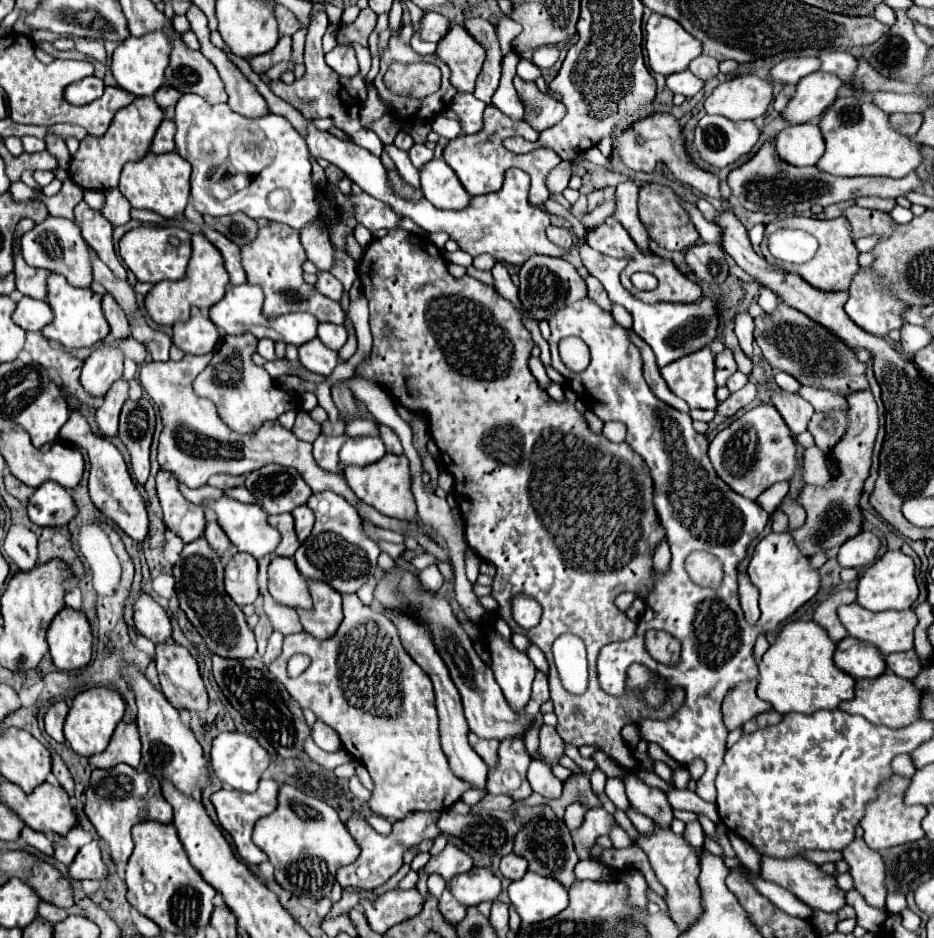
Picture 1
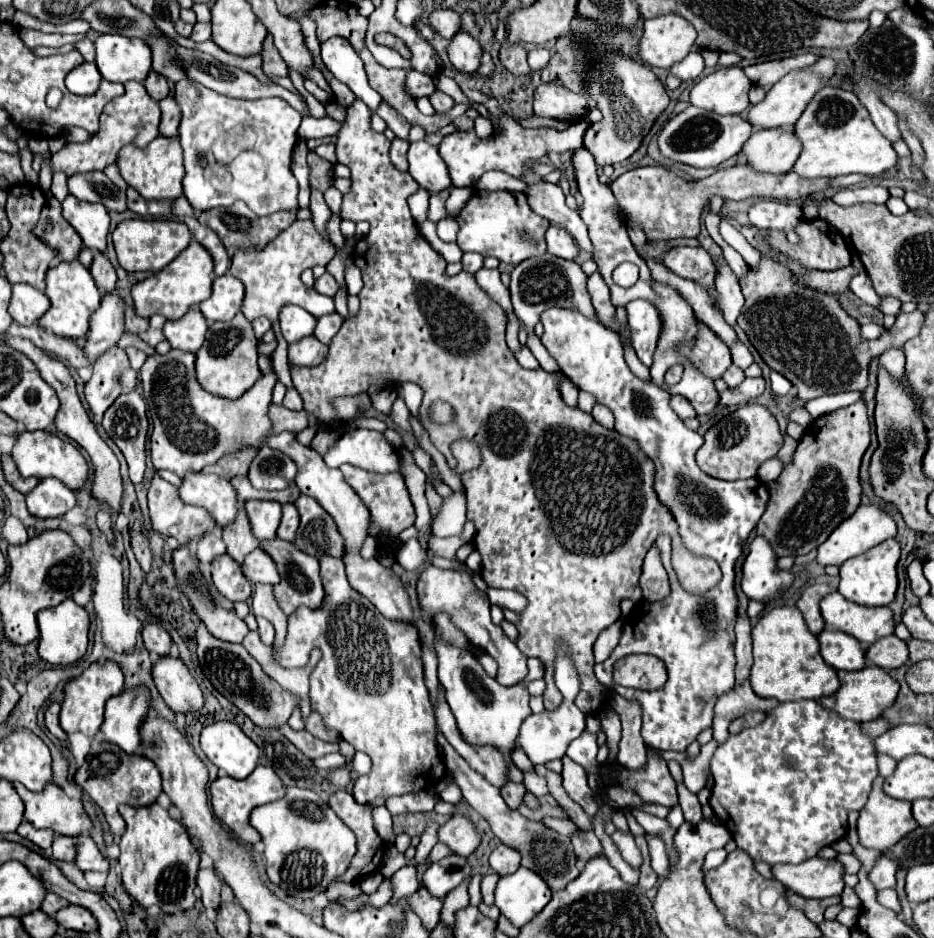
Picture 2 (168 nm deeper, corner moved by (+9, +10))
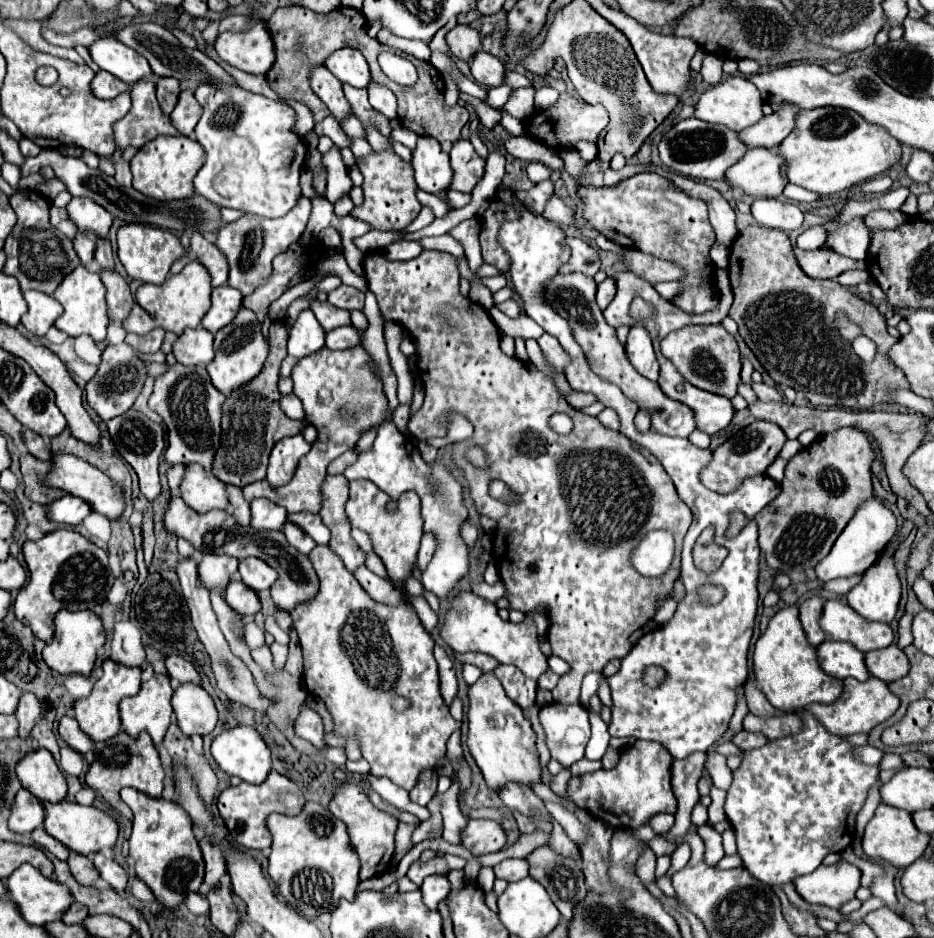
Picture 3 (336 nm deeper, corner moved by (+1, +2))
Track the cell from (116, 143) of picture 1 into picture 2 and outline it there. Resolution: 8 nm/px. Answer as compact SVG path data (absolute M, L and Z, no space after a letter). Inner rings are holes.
M125 82L125 94L121 98L111 100L103 114L101 114L101 128L95 136L91 136L85 144L67 144L63 150L53 154L51 158L51 170L65 172L67 176L75 172L89 172L89 170L103 170L107 164L115 162L117 152L125 144L137 144L139 148L145 148L153 138L159 134L159 104L147 94L145 86L141 82Z

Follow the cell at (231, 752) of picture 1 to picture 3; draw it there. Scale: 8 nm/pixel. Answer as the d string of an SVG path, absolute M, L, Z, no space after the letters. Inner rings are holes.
M235 726L235 728L225 730L219 736L215 736L215 740L211 744L211 756L215 758L217 766L223 772L227 772L229 776L239 776L241 780L245 780L249 784L261 784L271 770L269 748L261 740L259 732L249 726Z

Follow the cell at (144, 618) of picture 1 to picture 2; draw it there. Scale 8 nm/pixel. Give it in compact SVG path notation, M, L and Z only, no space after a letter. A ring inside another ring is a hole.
M147 624L143 628L143 642L145 648L159 658L171 654L171 636L159 624Z

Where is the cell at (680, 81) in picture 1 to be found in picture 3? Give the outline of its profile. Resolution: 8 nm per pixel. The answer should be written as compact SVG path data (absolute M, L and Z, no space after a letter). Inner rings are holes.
M707 54L705 60L703 60L703 66L701 66L703 82L707 82L707 84L717 84L717 82L723 78L721 64L723 64L721 58L717 58L717 56L713 56L713 54Z

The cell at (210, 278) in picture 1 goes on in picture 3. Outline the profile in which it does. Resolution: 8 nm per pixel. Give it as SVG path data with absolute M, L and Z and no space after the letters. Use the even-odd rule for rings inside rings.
M191 260L189 264L185 264L185 268L179 274L167 278L163 284L143 284L137 288L135 298L137 304L147 312L147 318L125 320L125 328L127 332L137 332L137 334L147 334L151 328L157 326L175 334L181 334L185 328L197 328L207 310L211 308L211 290L213 286L209 272L205 272L199 260Z

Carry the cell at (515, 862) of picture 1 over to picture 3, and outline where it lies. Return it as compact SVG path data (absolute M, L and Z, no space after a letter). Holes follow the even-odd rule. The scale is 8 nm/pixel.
M507 858L507 860L499 862L493 870L495 870L497 878L503 878L507 882L517 882L529 874L529 864L527 864L527 860Z

